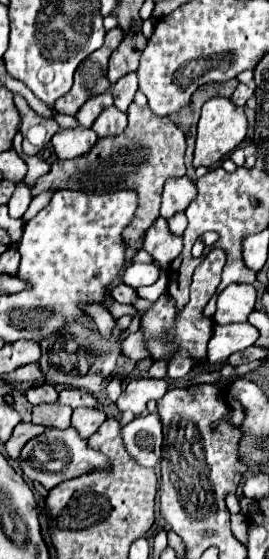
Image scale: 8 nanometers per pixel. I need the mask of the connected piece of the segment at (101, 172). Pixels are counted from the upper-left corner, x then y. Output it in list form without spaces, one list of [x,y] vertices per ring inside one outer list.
[[[137,104],[129,106],[127,116],[129,116],[129,124],[123,134],[113,138],[99,138],[89,154],[83,154],[75,160],[55,160],[51,164],[49,174],[37,180],[31,194],[37,196],[39,192],[49,188],[103,192],[103,190],[133,186],[139,192],[139,208],[135,212],[133,222],[129,224],[129,228],[125,228],[123,234],[133,254],[143,248],[147,230],[159,218],[159,204],[161,204],[161,192],[165,180],[171,176],[185,176],[187,168],[183,164],[185,134],[169,118],[159,118],[149,108],[139,108]]]

